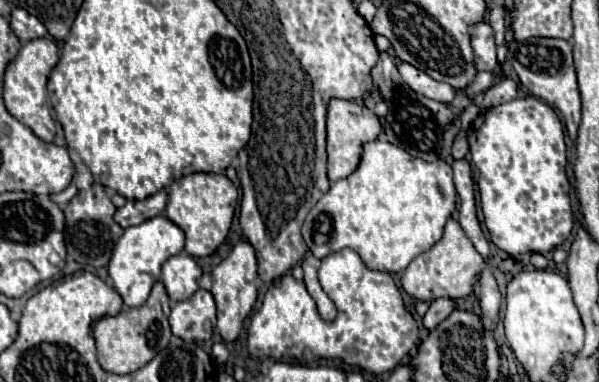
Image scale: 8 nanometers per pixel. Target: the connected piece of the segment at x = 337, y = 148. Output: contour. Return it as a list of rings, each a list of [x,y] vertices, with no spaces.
[[[333,98],[327,104],[327,174],[331,182],[337,182],[339,178],[347,178],[359,166],[359,154],[361,144],[375,140],[381,134],[379,118],[363,104],[351,102],[351,100],[339,100]]]

